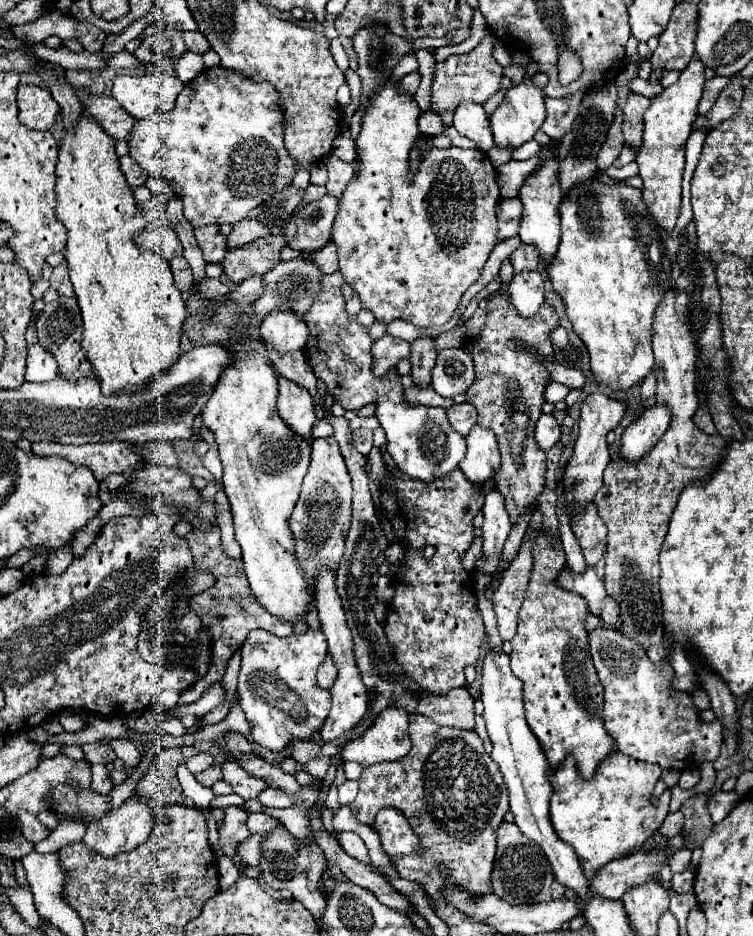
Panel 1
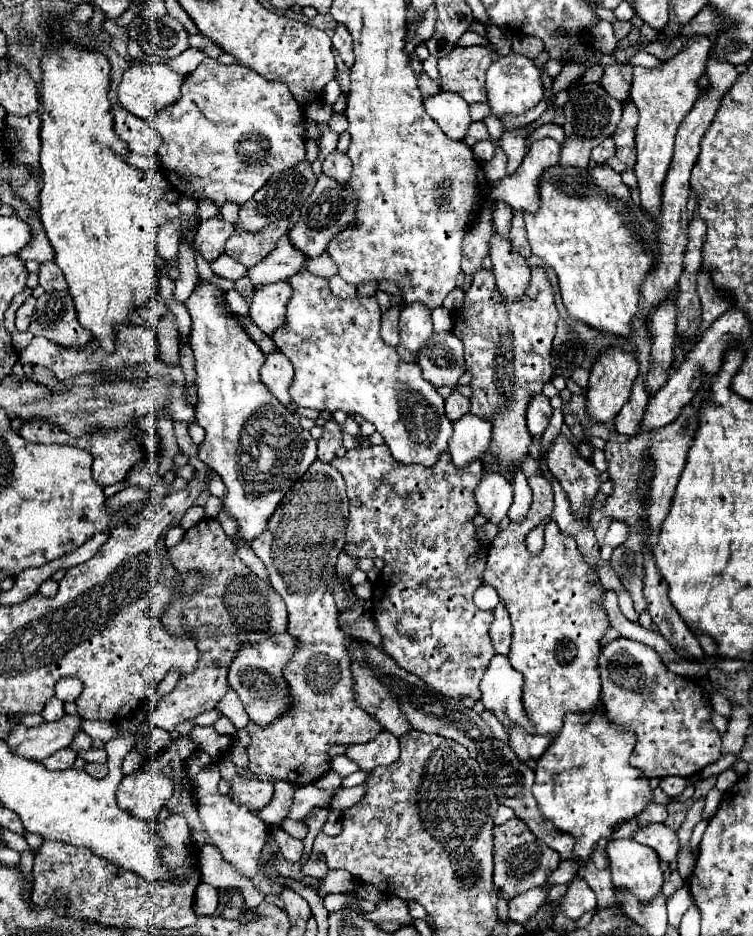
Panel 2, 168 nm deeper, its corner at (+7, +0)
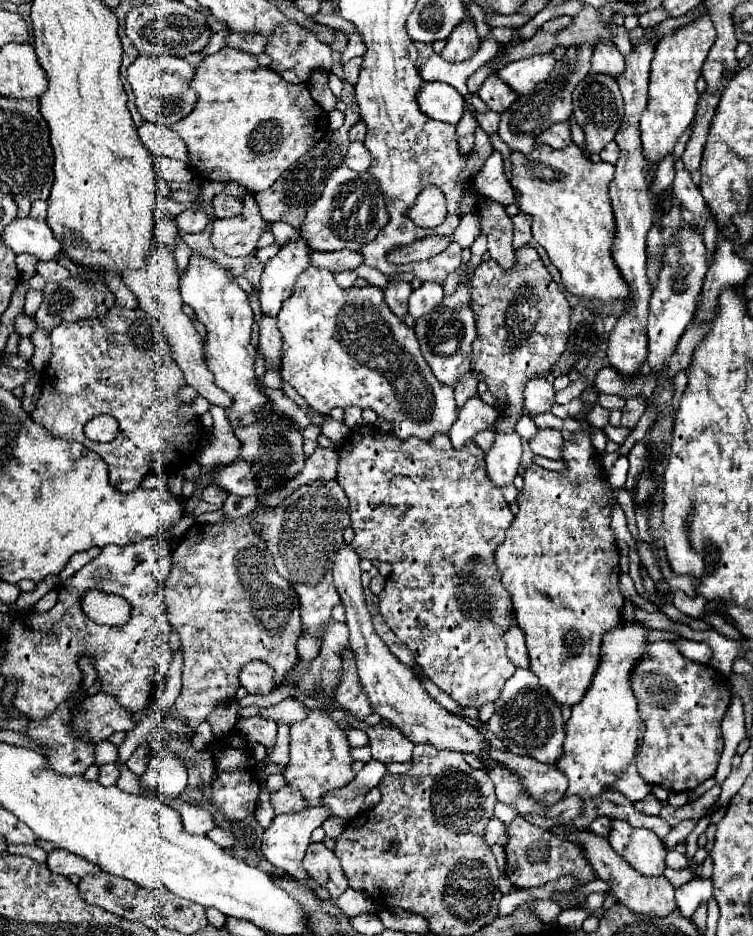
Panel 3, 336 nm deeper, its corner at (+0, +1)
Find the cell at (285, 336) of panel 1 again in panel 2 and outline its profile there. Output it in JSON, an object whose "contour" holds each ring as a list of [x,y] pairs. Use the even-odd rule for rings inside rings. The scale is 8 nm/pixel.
{"contour":[[[286,280],[254,288],[250,316],[262,332],[272,334],[276,328],[284,326],[284,306],[288,304],[290,296],[292,286]]]}

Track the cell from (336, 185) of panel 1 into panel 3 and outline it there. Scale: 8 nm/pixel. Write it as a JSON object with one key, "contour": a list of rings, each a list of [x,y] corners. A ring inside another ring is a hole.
{"contour":[[[353,141],[353,143],[349,145],[349,149],[347,149],[347,155],[345,155],[343,163],[345,163],[349,169],[361,173],[361,171],[367,171],[367,169],[369,169],[371,157],[369,157],[369,153],[367,153],[367,149],[363,147],[361,141]]]}

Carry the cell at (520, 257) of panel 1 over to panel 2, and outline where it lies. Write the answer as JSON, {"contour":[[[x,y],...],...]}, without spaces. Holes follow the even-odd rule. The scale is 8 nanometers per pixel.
{"contour":[[[512,214],[512,228],[510,228],[510,242],[514,250],[518,250],[524,258],[530,256],[530,246],[526,240],[526,228],[524,228],[524,214]]]}

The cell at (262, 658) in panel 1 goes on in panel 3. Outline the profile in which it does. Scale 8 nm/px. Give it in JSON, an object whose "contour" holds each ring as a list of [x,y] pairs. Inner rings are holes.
{"contour":[[[251,661],[239,671],[239,681],[249,695],[267,695],[275,689],[275,669],[263,665],[263,661]]]}

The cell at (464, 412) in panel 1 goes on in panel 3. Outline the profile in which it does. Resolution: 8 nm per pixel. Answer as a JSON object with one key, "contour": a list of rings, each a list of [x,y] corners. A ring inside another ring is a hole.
{"contour":[[[467,373],[455,385],[455,401],[457,401],[457,407],[463,407],[465,401],[471,399],[471,397],[475,397],[475,395],[477,395],[477,377],[473,373]]]}

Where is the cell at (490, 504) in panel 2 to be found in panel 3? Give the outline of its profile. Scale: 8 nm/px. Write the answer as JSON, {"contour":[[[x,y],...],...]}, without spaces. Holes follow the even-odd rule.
{"contour":[[[495,433],[495,443],[485,453],[487,463],[487,479],[493,487],[503,489],[507,485],[513,485],[513,479],[519,469],[521,459],[521,437],[517,433],[511,435],[499,435]]]}

